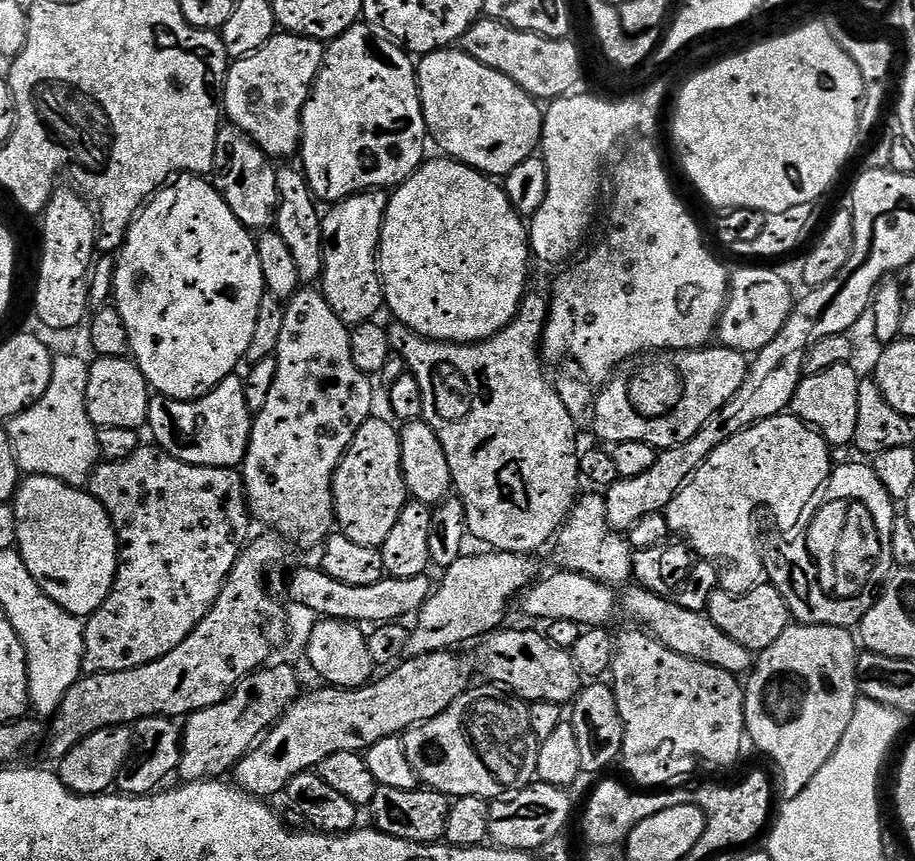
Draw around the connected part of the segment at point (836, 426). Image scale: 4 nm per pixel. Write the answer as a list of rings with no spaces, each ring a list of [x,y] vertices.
[[[851,363],[839,364],[838,366],[830,366],[830,370],[822,370],[813,376],[804,376],[794,394],[790,409],[791,415],[816,429],[821,438],[836,450],[846,447],[847,444],[849,447],[855,441],[856,431],[858,430],[858,386],[860,385],[861,377],[856,376],[856,372],[852,367]]]

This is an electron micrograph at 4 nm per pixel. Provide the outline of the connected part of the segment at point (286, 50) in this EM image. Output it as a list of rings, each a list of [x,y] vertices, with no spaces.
[[[277,34],[271,36],[256,52],[240,60],[232,60],[228,65],[228,77],[224,79],[222,97],[222,112],[227,123],[253,140],[267,156],[295,157],[300,147],[300,115],[304,113],[316,76],[324,64],[325,51],[321,41],[308,36]]]

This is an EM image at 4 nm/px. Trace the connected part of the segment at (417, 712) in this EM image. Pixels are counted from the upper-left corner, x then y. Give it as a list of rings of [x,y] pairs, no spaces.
[[[449,650],[405,659],[389,671],[393,671],[389,676],[373,679],[363,688],[320,686],[317,692],[305,691],[236,764],[235,787],[261,798],[281,795],[298,773],[319,769],[330,754],[363,753],[382,738],[400,736],[430,718],[438,718],[470,684],[456,655]]]

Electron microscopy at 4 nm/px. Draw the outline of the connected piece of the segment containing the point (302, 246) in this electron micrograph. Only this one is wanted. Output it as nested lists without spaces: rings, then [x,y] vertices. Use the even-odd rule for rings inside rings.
[[[277,167],[276,177],[278,178],[280,205],[276,211],[274,230],[278,234],[282,234],[287,248],[294,257],[295,264],[298,265],[301,285],[315,285],[324,274],[324,235],[322,234],[321,209],[316,209],[318,201],[312,195],[308,179],[305,178],[299,167]]]

